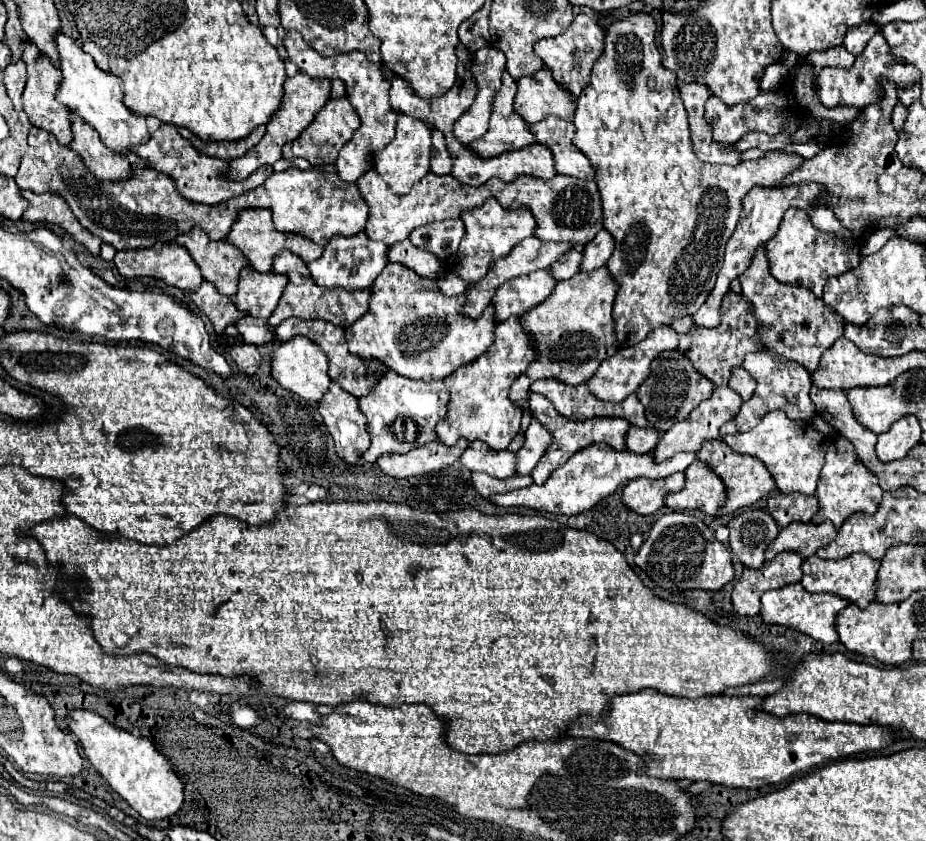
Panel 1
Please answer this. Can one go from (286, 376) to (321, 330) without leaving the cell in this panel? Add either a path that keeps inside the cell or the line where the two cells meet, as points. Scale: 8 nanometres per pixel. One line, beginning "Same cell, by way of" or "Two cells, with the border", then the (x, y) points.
Two cells, with the border (277, 344), (286, 343), (296, 336), (310, 339), (314, 344), (321, 347), (323, 353), (327, 356), (328, 374), (332, 382)

